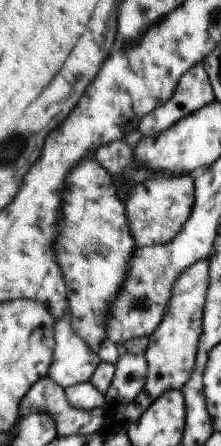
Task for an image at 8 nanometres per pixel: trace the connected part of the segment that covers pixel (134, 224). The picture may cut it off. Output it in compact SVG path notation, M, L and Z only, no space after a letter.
M161 175L132 186L125 196L126 220L134 246L144 247L169 242L189 218L194 201L193 175Z

